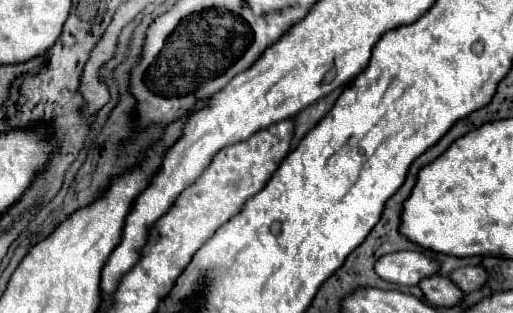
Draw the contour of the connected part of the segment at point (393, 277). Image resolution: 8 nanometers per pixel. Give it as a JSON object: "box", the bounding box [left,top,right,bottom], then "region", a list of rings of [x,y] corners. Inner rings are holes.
{"box":[374,252,438,286],"region":[[[394,252],[378,258],[374,270],[382,280],[402,286],[414,286],[422,278],[436,274],[438,264],[420,252]]]}

